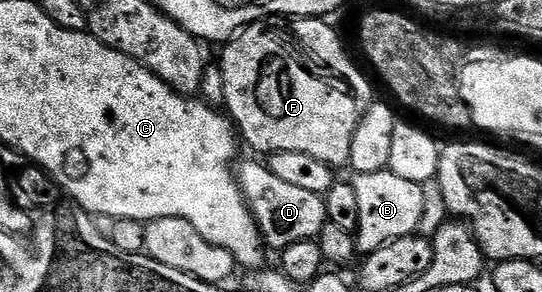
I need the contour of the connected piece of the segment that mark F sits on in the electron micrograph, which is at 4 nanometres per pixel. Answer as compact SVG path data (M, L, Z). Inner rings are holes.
M273 16L265 20L256 20L254 24L247 25L226 45L223 52L221 67L224 76L225 90L225 112L233 121L242 143L247 144L255 152L270 154L281 150L297 150L297 154L310 154L312 158L317 158L317 162L325 162L329 167L339 170L341 166L350 165L351 151L353 150L353 136L365 110L373 103L371 96L371 84L363 77L363 72L351 61L349 53L343 49L343 40L327 25L328 21L323 18L288 18L286 16Z

